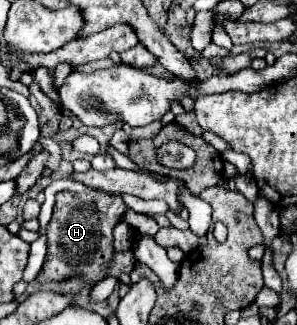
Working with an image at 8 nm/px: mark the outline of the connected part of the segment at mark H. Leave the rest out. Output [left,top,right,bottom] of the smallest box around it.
[36,191,126,283]

